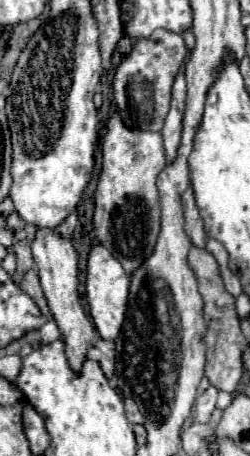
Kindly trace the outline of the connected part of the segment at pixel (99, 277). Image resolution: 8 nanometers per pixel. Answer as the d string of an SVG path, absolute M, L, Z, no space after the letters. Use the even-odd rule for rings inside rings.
M95 245L89 253L87 263L87 301L89 301L89 313L93 317L93 323L105 341L117 339L121 325L125 321L127 311L127 295L129 295L129 277L119 265L119 261L103 249L103 245Z

